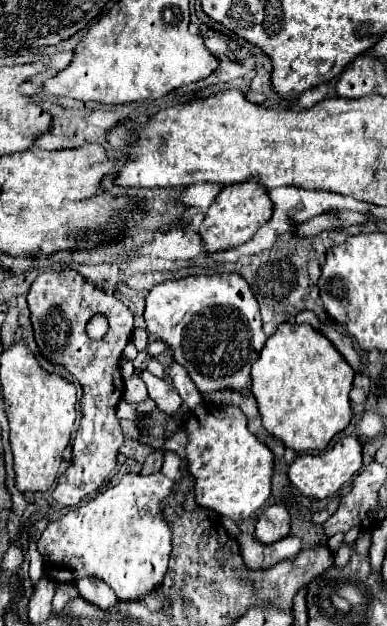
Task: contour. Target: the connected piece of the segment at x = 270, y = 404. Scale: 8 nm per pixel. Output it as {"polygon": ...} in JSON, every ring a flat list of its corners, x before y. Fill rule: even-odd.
{"polygon":[[281,323,277,333,267,339,265,347,259,353,259,359,251,367,253,377,253,395,257,399,257,407,261,413,263,427,277,439,285,443,285,447,305,453,305,451,323,451,329,441,343,431,351,421,351,407,349,407,349,391,353,387,351,367,343,361,341,353,331,345,327,337,317,333,311,325,289,325]]}

